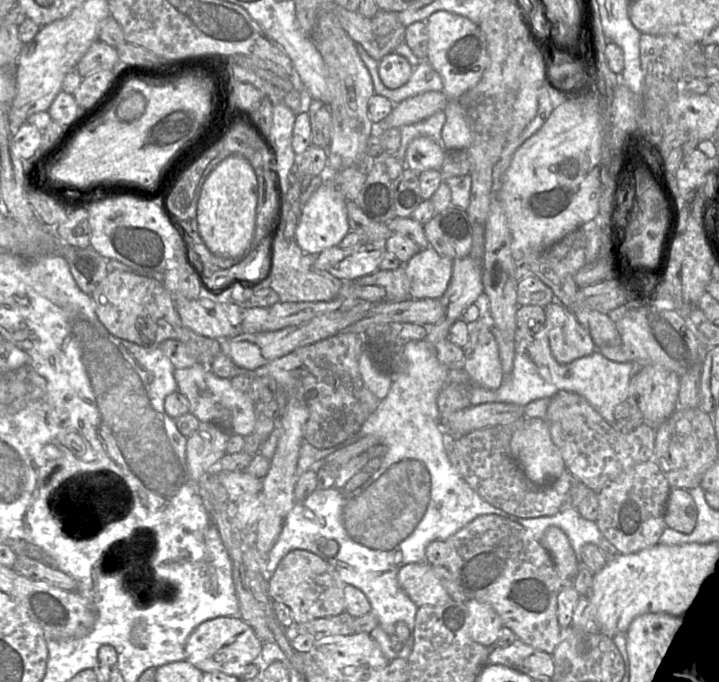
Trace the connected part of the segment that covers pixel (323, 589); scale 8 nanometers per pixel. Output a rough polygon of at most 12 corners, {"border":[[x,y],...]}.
{"border":[[288,552],[269,579],[295,623],[345,612],[345,584],[317,555]]}

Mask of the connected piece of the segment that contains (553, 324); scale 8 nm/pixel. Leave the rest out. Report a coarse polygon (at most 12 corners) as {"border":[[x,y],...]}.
{"border":[[570,308],[545,311],[550,349],[566,365],[596,351]]}

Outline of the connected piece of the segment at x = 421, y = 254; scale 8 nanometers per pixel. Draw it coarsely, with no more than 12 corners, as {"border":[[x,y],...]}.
{"border":[[432,247],[405,263],[411,300],[440,299],[452,259]]}

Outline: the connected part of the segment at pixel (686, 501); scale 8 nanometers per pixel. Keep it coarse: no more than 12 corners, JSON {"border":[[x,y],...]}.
{"border":[[672,489],[668,528],[691,534],[698,509],[687,490]]}

